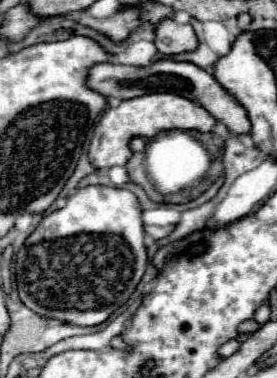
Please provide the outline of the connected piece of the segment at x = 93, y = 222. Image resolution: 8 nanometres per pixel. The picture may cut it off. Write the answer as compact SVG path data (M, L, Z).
M88 185L78 189L62 209L56 209L38 223L16 255L16 277L20 301L34 313L62 319L70 325L100 325L120 309L140 283L148 255L144 247L142 209L136 195L128 189Z

